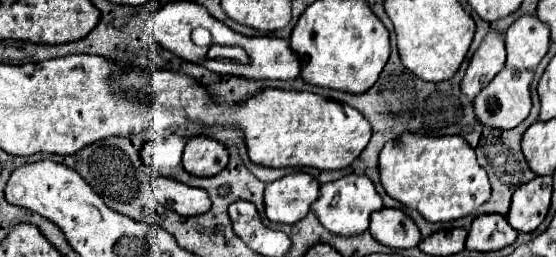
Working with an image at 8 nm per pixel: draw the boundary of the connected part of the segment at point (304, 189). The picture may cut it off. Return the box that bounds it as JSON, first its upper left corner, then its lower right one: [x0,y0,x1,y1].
[265,172,319,224]

